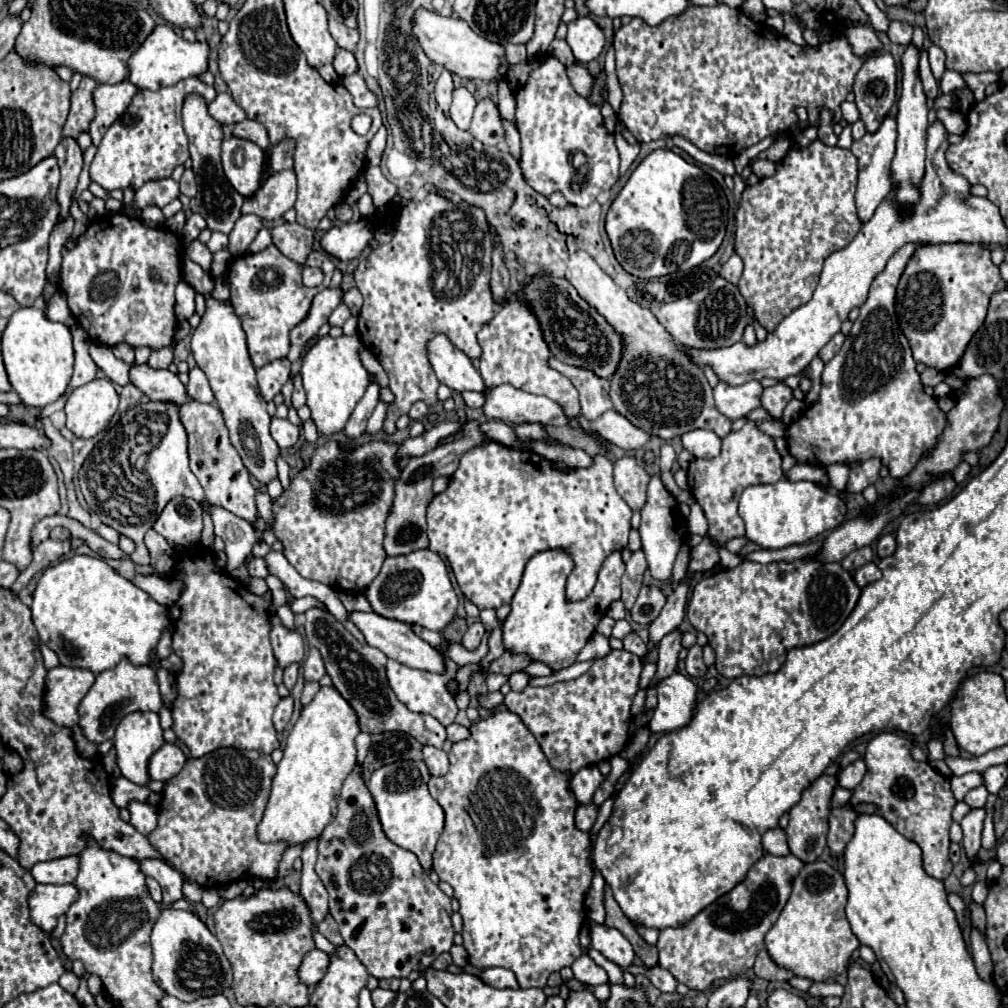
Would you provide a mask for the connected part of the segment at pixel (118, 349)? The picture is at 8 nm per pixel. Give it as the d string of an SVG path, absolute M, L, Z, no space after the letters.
M118 344L118 346L112 348L112 352L114 352L116 358L120 358L120 360L124 360L128 364L134 362L134 348L128 346L128 344Z

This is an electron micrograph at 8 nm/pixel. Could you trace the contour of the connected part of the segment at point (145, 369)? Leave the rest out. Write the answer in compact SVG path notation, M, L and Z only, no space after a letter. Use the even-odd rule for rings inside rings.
M148 364L130 366L130 380L150 400L172 402L176 406L182 406L190 400L186 386L170 370L152 370Z

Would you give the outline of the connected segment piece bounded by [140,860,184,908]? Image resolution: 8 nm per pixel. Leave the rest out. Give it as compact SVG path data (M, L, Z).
M142 860L140 862L140 870L146 876L152 876L160 886L162 886L162 908L170 908L172 902L182 900L182 874L178 870L174 870L172 866L168 866L162 860Z

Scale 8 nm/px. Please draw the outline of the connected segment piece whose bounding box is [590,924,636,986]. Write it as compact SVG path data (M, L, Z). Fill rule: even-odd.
M594 924L590 938L592 938L592 948L596 948L608 960L618 964L624 970L624 982L628 982L628 986L634 986L636 980L628 972L628 968L632 966L632 960L634 960L632 944L616 928L608 928L602 924Z

